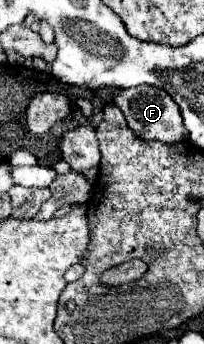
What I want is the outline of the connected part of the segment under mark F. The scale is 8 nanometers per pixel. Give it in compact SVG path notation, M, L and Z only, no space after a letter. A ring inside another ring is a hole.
M134 86L134 88L114 88L112 94L114 104L122 110L122 114L128 118L128 126L144 140L160 140L160 142L180 142L186 136L186 128L182 124L182 114L178 110L178 104L162 92L162 88L154 86Z

